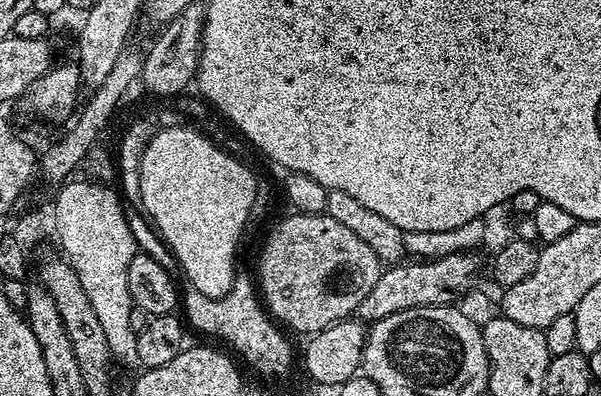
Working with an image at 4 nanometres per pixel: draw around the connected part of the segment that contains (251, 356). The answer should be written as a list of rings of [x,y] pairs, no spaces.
[[[244,274],[237,275],[228,293],[217,300],[206,298],[206,294],[191,286],[185,289],[182,292],[182,316],[189,329],[197,328],[208,336],[217,336],[221,345],[229,344],[224,346],[264,376],[284,376],[291,370],[292,344],[283,336],[281,325],[266,311],[253,277],[251,280]]]

